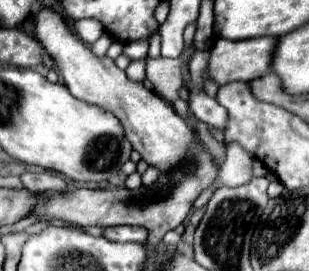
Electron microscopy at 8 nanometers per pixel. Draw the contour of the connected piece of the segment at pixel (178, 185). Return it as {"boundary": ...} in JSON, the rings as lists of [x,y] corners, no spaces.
{"boundary":[[[178,99],[174,103],[174,111],[188,123],[188,127],[194,131],[194,139],[184,155],[184,161],[174,167],[172,171],[160,173],[158,181],[152,185],[142,185],[136,191],[130,189],[70,189],[70,191],[46,191],[36,195],[38,203],[28,211],[26,217],[34,217],[38,221],[44,219],[62,219],[66,223],[74,223],[74,225],[82,225],[82,227],[90,227],[90,225],[98,225],[98,227],[116,227],[116,225],[140,225],[146,227],[150,233],[150,249],[158,249],[162,237],[176,229],[188,215],[188,211],[192,209],[192,203],[198,199],[198,195],[202,191],[206,191],[208,187],[214,187],[218,181],[218,173],[220,167],[214,163],[214,157],[210,155],[210,151],[206,149],[204,141],[200,139],[200,135],[196,133],[196,125],[198,119],[194,117],[194,113],[188,109],[188,103]]]}

